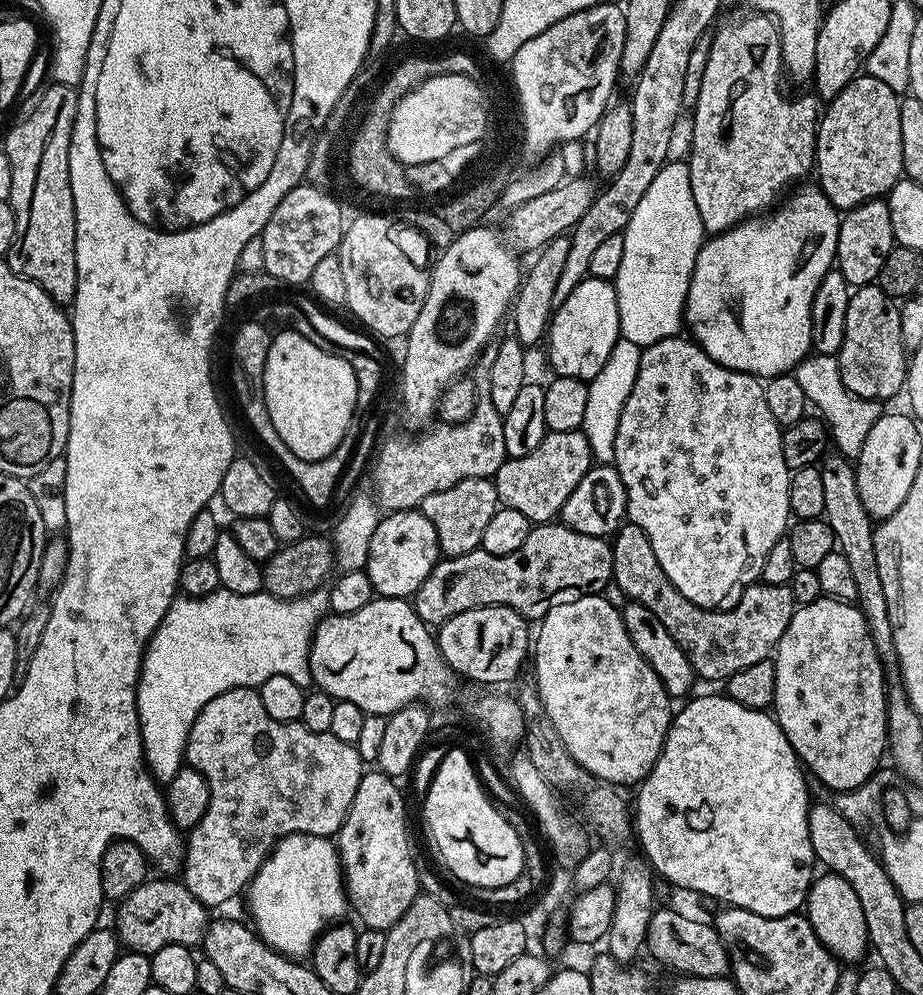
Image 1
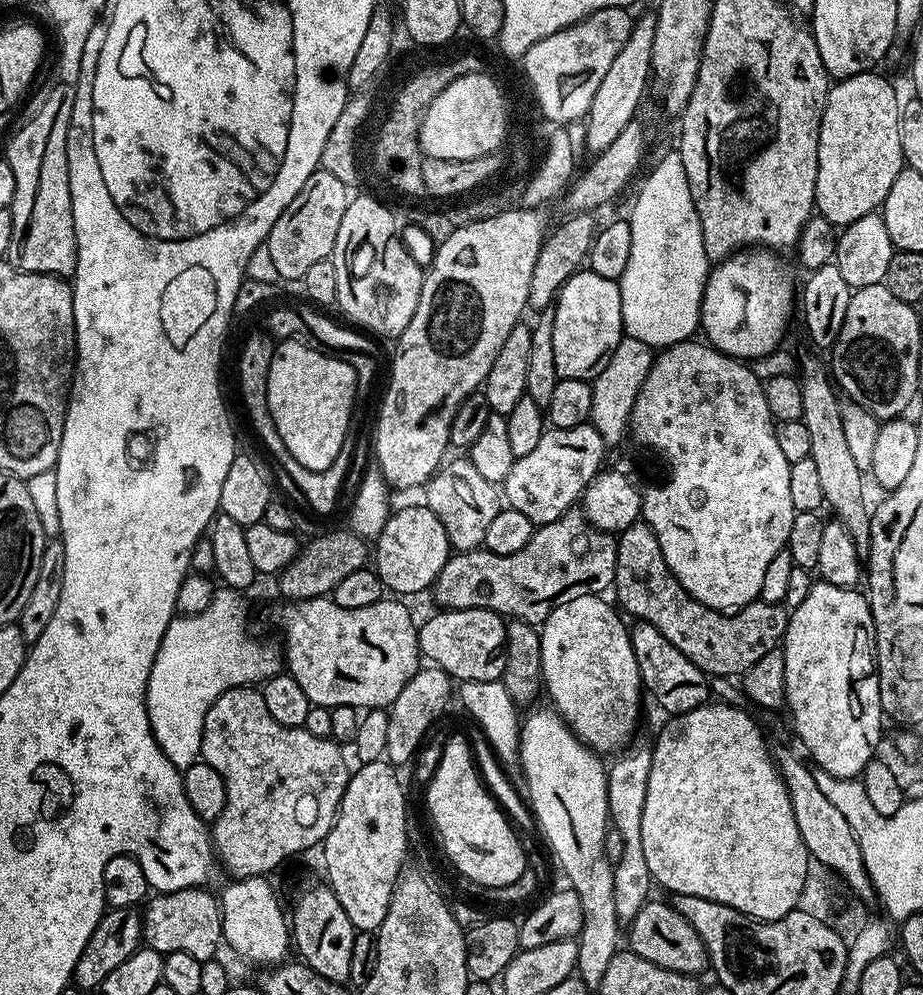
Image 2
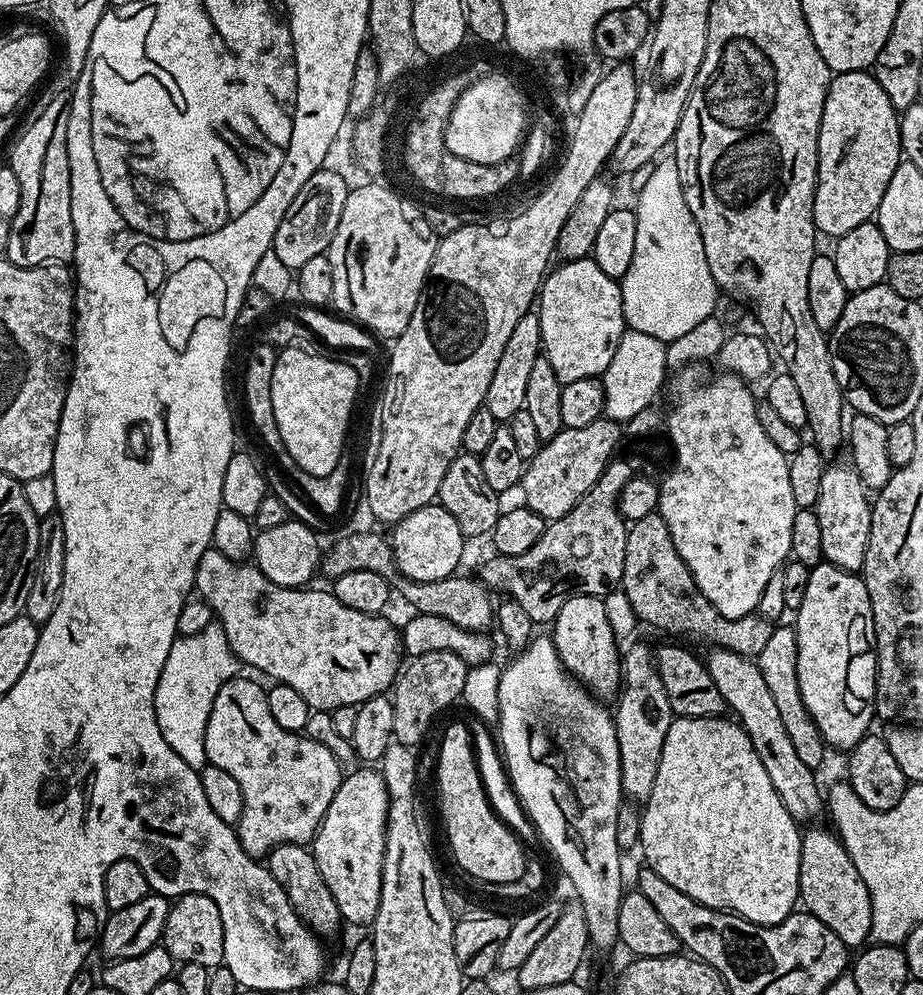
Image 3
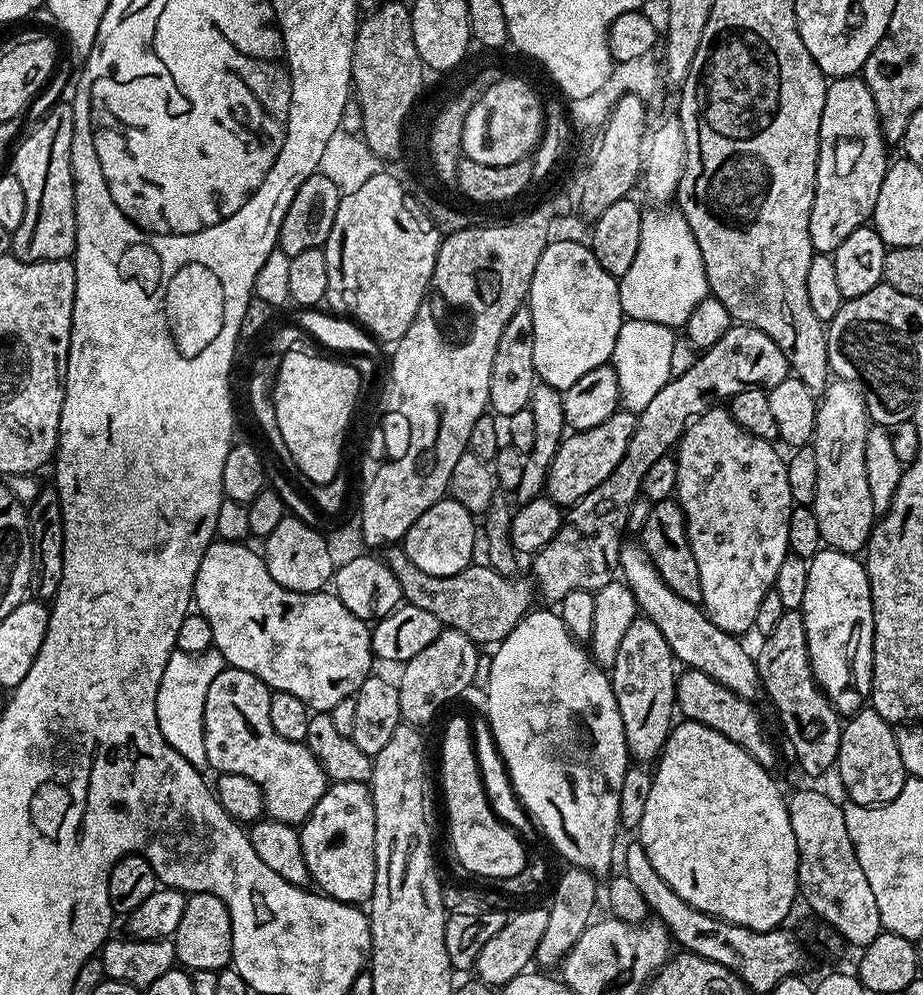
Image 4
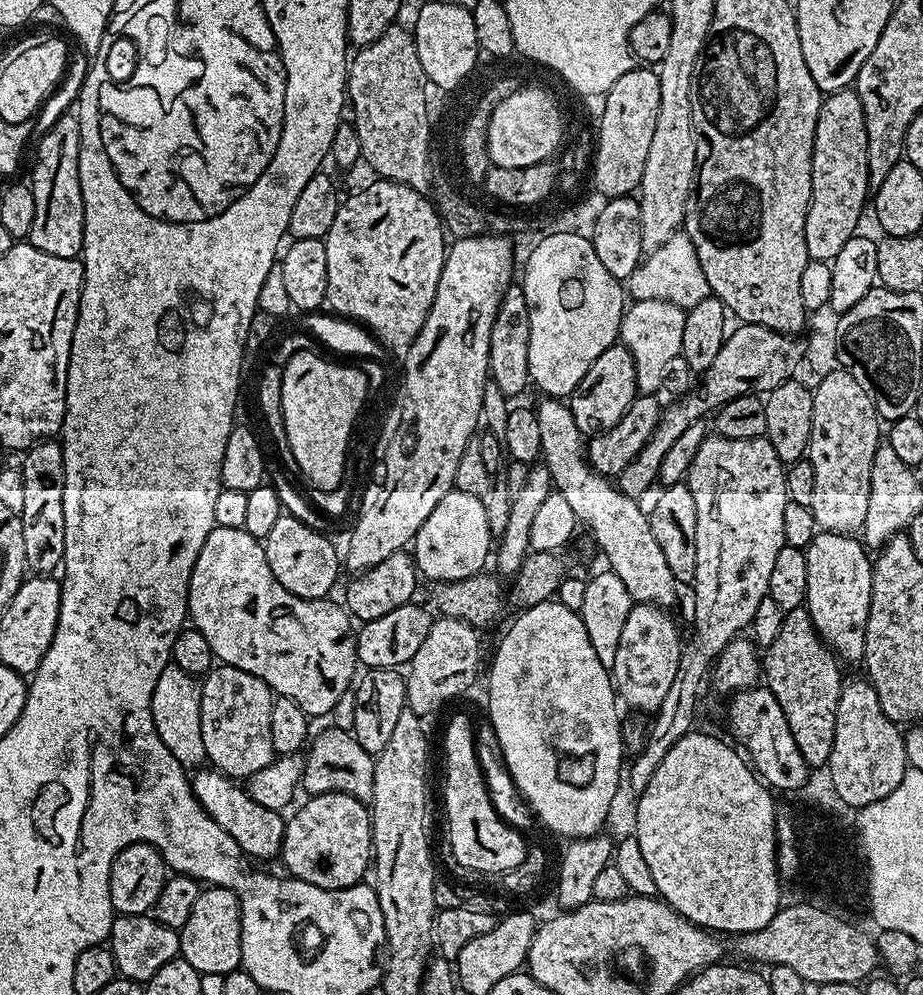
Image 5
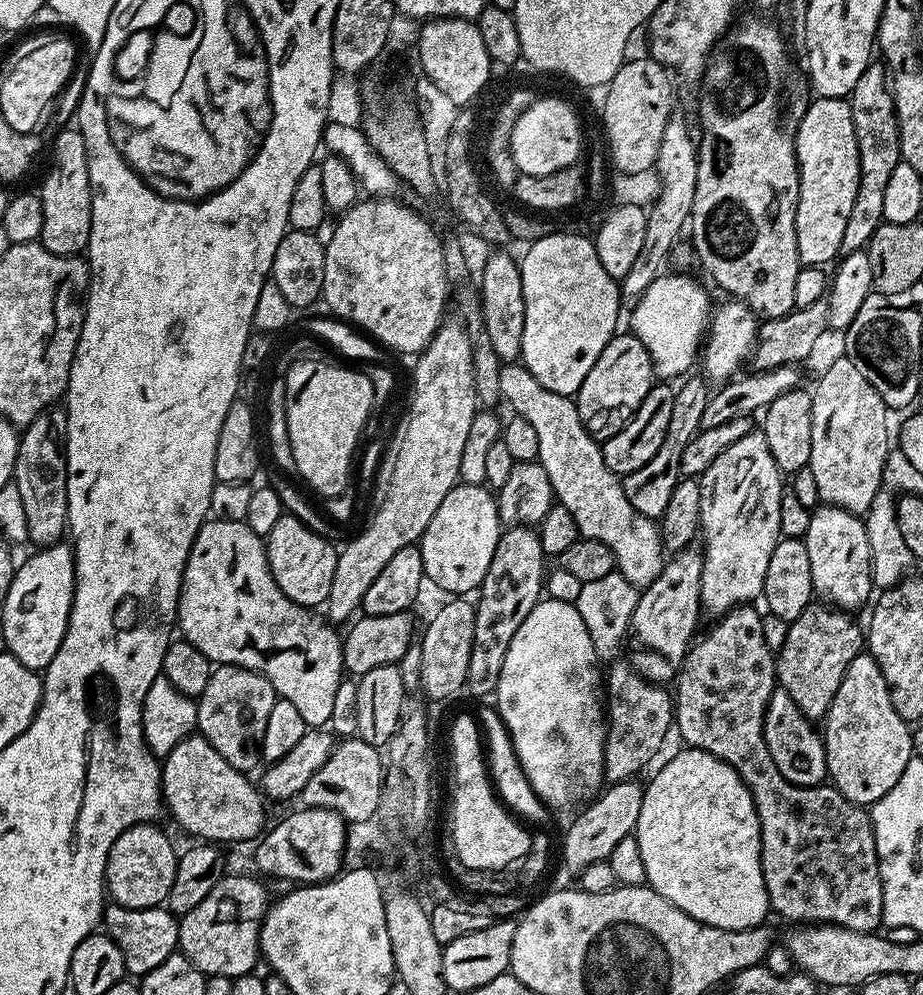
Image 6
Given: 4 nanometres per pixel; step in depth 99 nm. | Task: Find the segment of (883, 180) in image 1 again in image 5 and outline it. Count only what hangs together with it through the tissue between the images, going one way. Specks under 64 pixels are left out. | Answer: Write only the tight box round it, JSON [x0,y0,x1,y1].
[806,90,870,262]

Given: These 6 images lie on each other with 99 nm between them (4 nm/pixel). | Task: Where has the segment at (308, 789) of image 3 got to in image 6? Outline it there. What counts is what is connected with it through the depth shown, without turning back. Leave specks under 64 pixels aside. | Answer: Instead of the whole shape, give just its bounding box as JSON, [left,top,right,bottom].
[196,664,278,774]

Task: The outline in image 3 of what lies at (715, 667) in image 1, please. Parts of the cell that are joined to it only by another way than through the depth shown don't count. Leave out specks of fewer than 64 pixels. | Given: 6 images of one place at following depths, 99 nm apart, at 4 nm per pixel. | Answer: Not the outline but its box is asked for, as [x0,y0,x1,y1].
[620,511,774,658]

